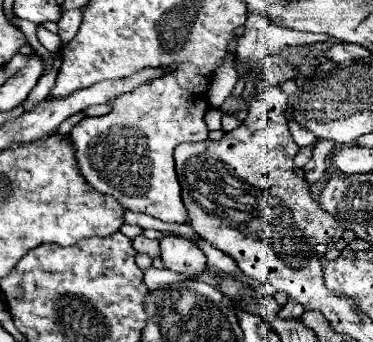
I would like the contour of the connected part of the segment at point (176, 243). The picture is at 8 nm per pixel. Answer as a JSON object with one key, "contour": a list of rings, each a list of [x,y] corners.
{"contour":[[[174,235],[160,237],[160,251],[166,269],[182,275],[198,275],[206,267],[204,253],[190,241]]]}

